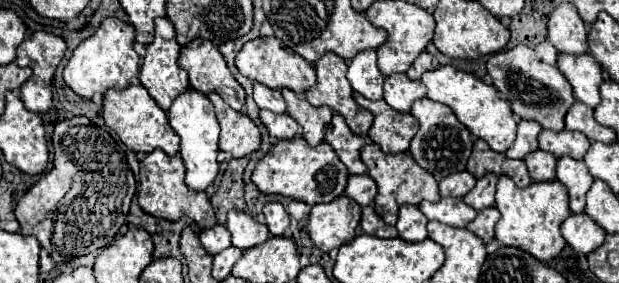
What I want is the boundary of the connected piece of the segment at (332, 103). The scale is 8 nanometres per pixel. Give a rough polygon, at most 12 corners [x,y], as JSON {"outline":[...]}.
{"outline":[[333,52],[315,64],[311,106],[341,114],[353,134],[367,134],[373,114],[353,100],[347,64]]}

